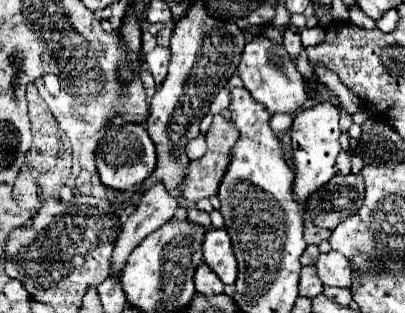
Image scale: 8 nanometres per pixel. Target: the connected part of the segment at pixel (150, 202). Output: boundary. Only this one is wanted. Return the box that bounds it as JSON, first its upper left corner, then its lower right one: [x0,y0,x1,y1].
[110,183,178,277]

